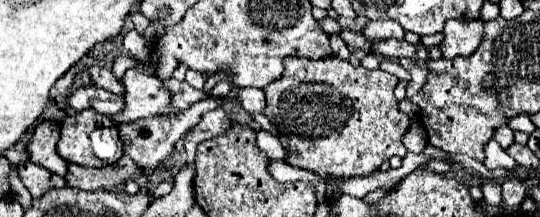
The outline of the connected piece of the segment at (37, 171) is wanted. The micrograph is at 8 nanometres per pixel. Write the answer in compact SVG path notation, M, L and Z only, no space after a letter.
M24 163L24 165L18 165L18 175L22 177L22 183L28 187L28 191L32 193L34 199L38 199L38 195L44 195L46 191L54 189L50 177L52 173L38 167L36 163Z

